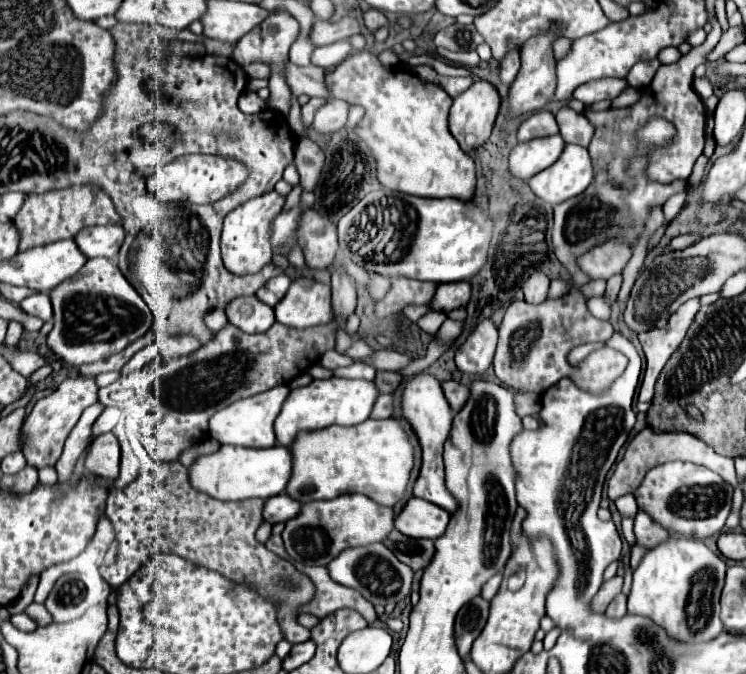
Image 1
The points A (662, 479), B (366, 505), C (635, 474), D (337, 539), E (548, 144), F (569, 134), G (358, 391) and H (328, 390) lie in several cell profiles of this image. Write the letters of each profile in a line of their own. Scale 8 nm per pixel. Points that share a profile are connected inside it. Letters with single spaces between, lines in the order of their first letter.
A
B D
C
E
F
G H

